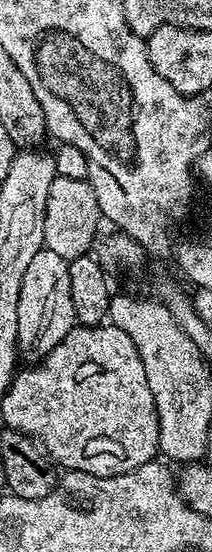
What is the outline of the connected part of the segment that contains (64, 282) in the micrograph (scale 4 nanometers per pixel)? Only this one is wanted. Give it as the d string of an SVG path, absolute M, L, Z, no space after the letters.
M43 247L32 258L24 273L24 282L20 282L20 306L18 307L18 351L23 357L27 356L30 362L37 362L47 356L63 338L76 327L72 294L68 282L68 261L60 258L60 254L52 254L52 250Z

